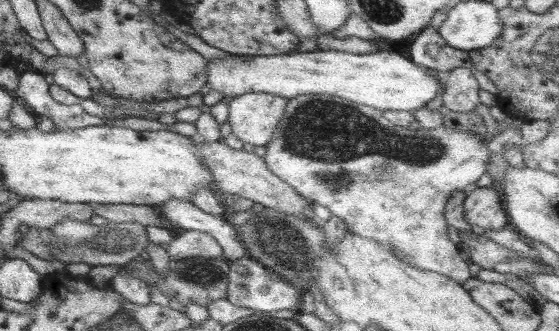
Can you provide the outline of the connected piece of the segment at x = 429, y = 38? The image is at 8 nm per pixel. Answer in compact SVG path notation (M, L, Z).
M432 27L424 28L410 46L410 60L416 64L437 70L440 75L451 71L453 68L468 68L477 78L478 87L488 90L494 95L500 93L495 82L479 71L468 56L468 51L452 48L444 42L438 31Z

